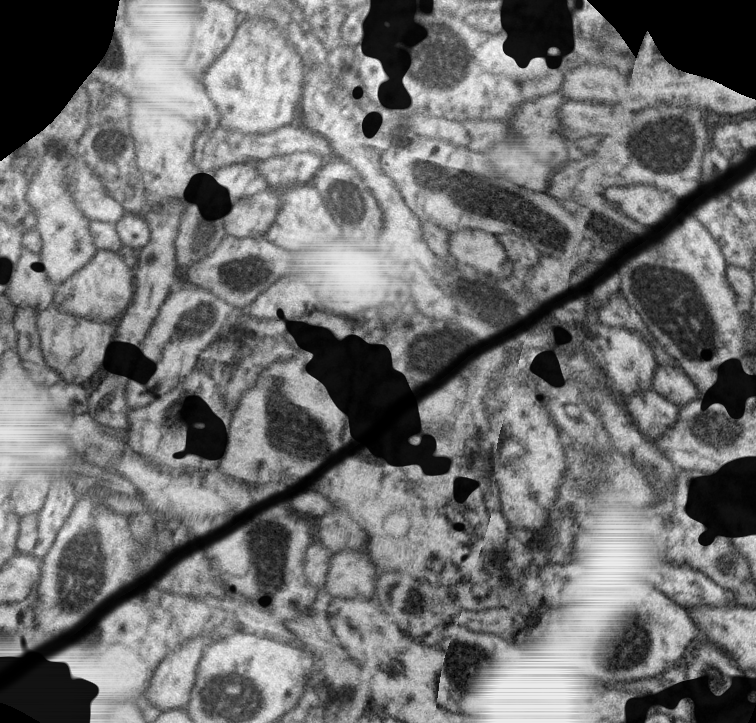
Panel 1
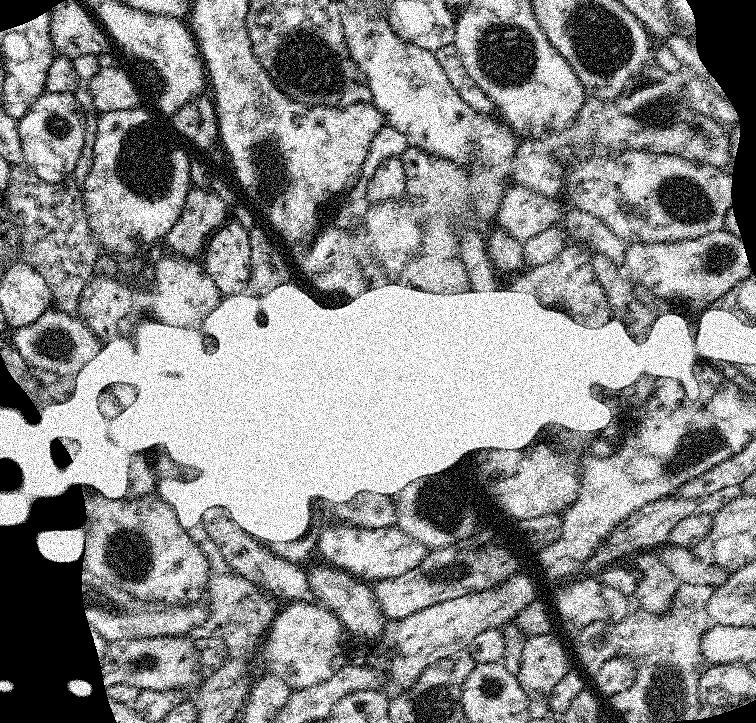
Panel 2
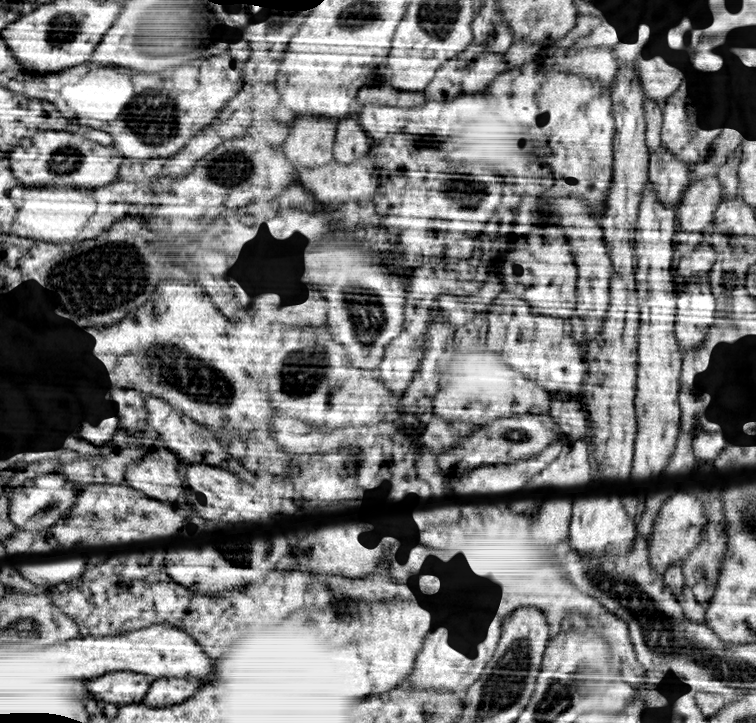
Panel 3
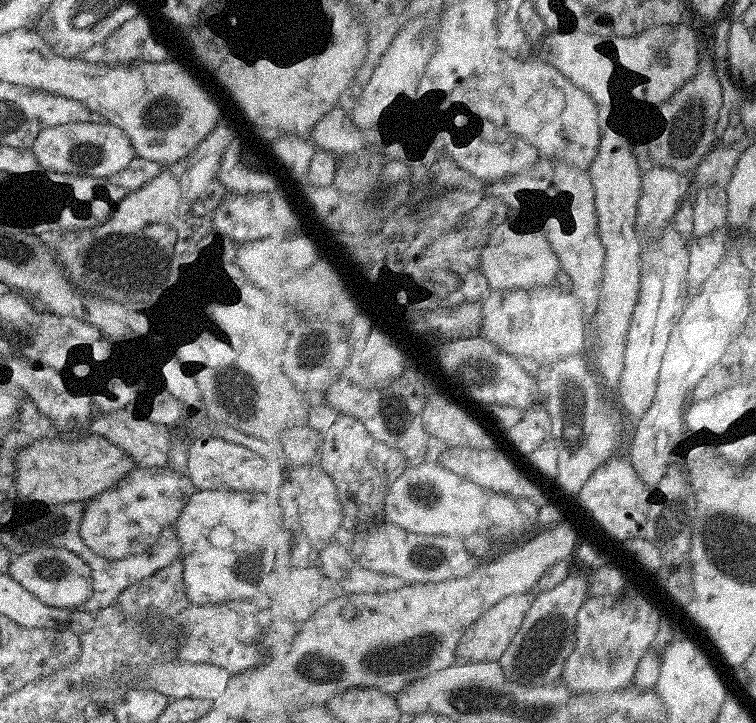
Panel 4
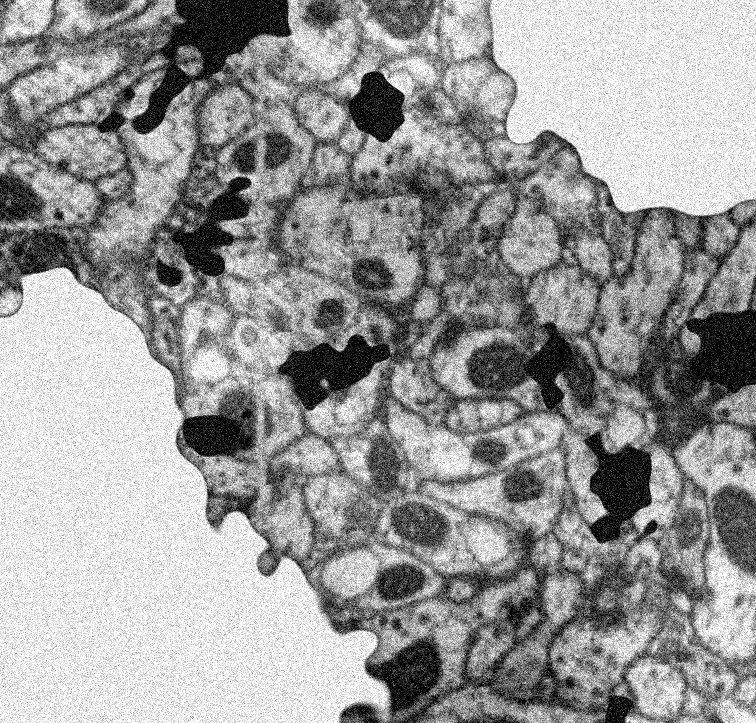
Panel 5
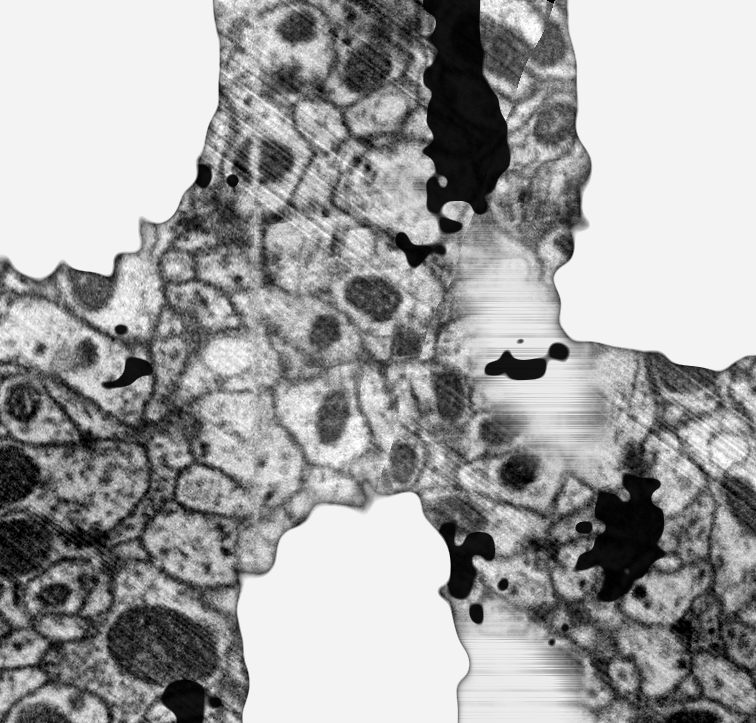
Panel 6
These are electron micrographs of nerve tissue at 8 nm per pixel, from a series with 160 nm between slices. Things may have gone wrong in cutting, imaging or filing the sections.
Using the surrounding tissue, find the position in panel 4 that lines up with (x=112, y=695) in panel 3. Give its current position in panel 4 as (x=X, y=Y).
(x=112, y=718)

